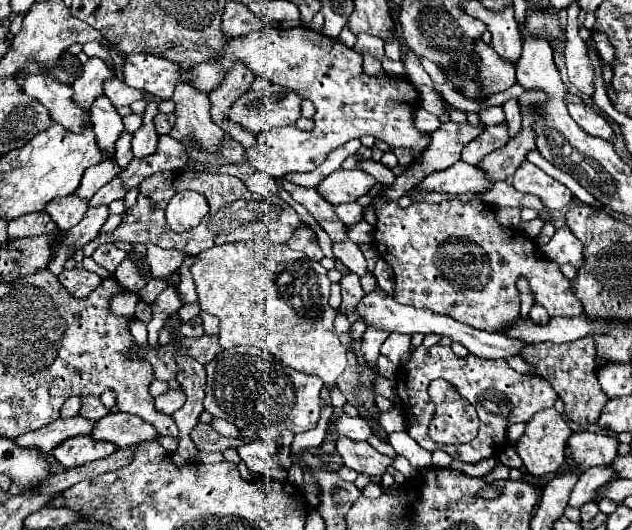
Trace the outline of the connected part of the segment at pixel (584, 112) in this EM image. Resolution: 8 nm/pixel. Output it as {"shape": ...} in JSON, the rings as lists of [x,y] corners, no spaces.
{"shape":[[[569,104],[569,114],[571,118],[589,134],[589,136],[599,136],[603,140],[615,140],[615,132],[611,128],[611,124],[601,118],[599,114],[595,114],[589,106],[581,106],[581,104]]]}

